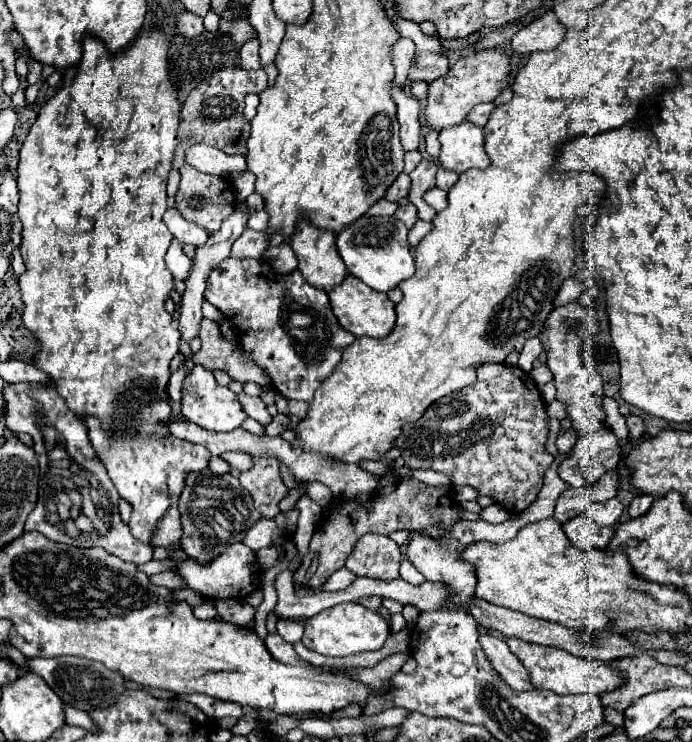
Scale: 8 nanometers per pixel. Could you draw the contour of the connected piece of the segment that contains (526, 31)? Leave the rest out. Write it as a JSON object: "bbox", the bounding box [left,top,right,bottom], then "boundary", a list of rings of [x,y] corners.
{"bbox":[512,10,566,54],"boundary":[[[552,10],[524,26],[512,38],[512,50],[518,54],[532,54],[538,50],[552,50],[564,40],[566,28],[558,22]]]}

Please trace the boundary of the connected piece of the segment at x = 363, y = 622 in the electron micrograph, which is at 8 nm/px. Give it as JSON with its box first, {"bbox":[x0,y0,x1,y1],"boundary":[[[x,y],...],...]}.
{"bbox":[302,602,390,656],"boundary":[[[344,602],[340,606],[332,606],[308,618],[304,622],[302,644],[308,650],[314,650],[324,656],[350,656],[350,654],[380,650],[388,636],[390,636],[390,626],[386,618],[382,618],[378,612],[372,612],[356,602]]]}

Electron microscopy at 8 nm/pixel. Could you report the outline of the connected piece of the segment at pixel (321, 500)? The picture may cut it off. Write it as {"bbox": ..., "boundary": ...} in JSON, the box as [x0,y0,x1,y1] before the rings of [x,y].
{"bbox":[306,481,332,506],"boundary":[[[318,481],[309,483],[306,492],[308,492],[308,496],[310,496],[316,504],[320,504],[320,506],[326,506],[326,504],[332,500],[331,490],[328,486]]]}

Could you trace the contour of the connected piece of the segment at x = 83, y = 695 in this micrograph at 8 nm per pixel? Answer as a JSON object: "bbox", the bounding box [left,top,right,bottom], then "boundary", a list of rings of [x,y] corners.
{"bbox":[26,656,126,712],"boundary":[[[58,656],[58,658],[28,658],[26,672],[34,672],[46,680],[46,684],[70,706],[92,712],[104,710],[116,702],[126,690],[126,680],[120,672],[108,670],[102,662],[94,662],[80,656]]]}

